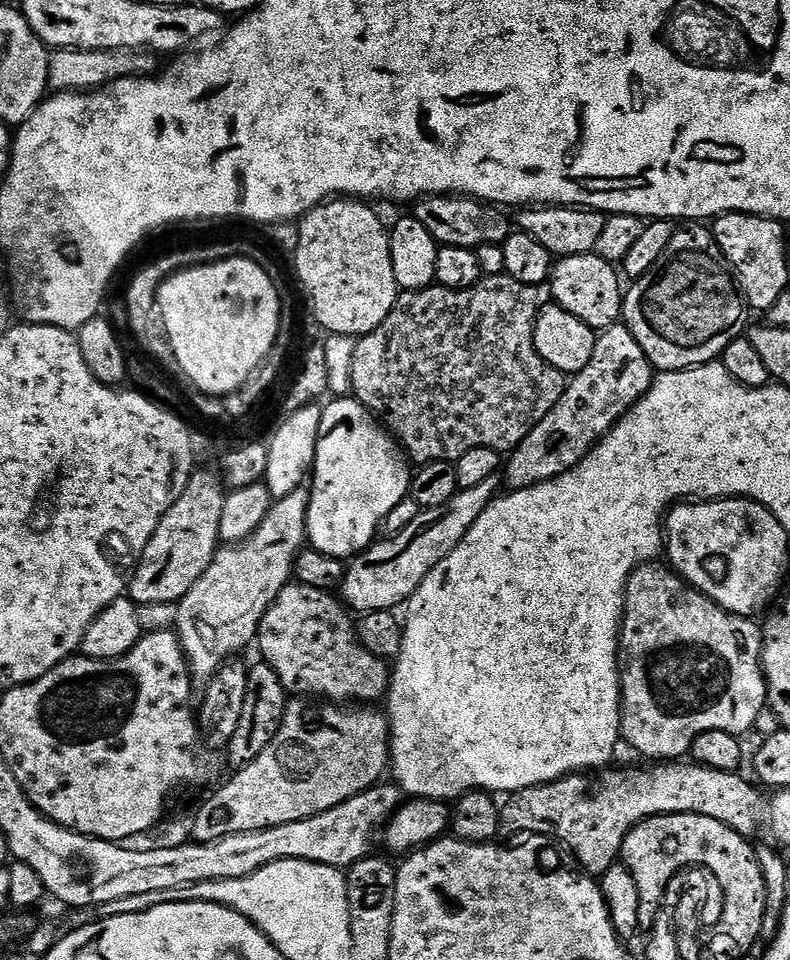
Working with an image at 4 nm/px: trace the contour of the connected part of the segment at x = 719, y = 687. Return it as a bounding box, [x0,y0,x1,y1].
[620,562,768,762]

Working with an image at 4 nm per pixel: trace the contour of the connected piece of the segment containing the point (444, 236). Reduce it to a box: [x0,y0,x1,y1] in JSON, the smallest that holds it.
[414,196,514,249]

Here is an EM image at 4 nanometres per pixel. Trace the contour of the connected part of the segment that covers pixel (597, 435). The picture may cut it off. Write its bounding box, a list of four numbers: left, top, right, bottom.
[502,322,653,490]

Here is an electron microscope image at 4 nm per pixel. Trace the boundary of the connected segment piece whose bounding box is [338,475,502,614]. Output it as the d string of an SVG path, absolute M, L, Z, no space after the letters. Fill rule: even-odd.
M499 475L486 478L486 482L479 486L462 488L454 494L454 498L450 498L450 502L421 510L418 518L414 518L406 530L390 538L377 539L347 565L344 581L338 589L343 603L356 614L391 612L399 609L399 604L400 607L407 605L418 586L422 586L426 574L430 574L430 570L434 570L442 558L453 552L458 542L466 538L470 526L474 526L488 505L497 499L501 491L499 488L502 488Z

